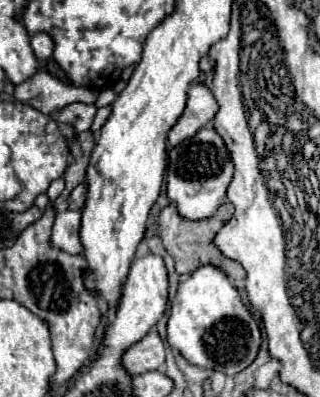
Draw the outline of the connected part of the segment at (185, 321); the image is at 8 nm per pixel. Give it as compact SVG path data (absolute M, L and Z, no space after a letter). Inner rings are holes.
M203 265L179 283L171 303L167 341L191 365L237 375L255 361L261 347L261 329L229 277L215 265Z

